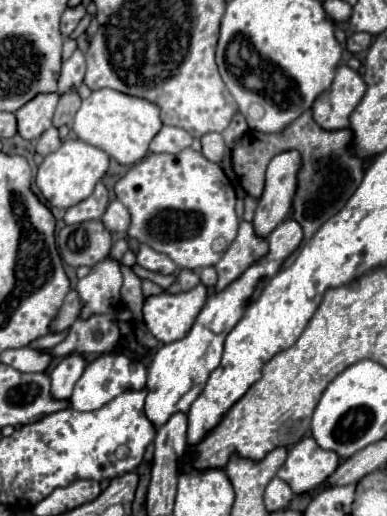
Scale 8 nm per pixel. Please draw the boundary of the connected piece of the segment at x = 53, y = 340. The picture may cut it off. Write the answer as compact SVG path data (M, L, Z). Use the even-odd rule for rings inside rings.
M59 332L59 334L47 334L43 338L33 340L33 344L29 344L29 348L53 348L55 344L59 344L63 338L67 336L67 332Z

